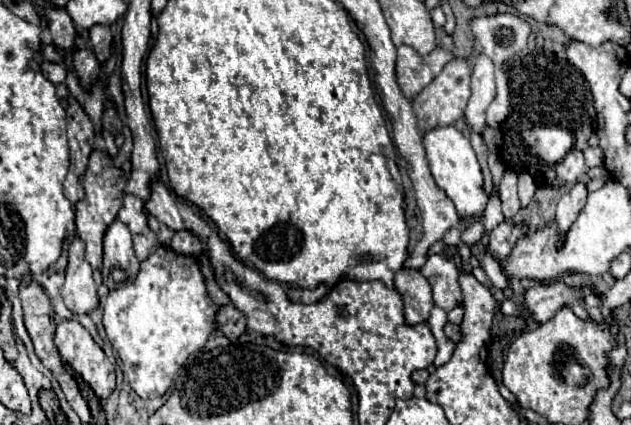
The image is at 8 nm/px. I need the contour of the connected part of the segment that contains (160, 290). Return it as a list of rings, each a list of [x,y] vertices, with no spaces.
[[[161,245],[153,255],[141,261],[139,275],[135,277],[131,285],[123,285],[109,291],[107,303],[103,307],[103,327],[113,349],[123,361],[123,373],[131,389],[141,399],[161,397],[169,389],[179,367],[187,361],[191,353],[199,351],[207,343],[209,335],[217,329],[217,323],[215,323],[217,311],[219,311],[219,305],[215,305],[207,293],[205,277],[201,273],[199,263],[189,255],[175,253],[167,245]]]

